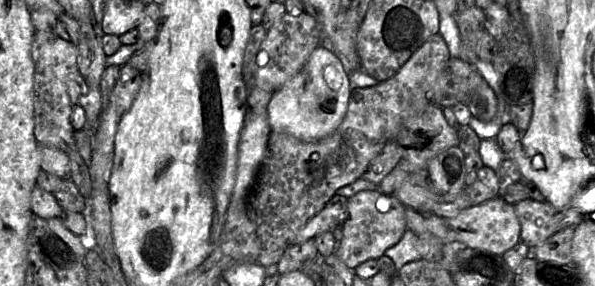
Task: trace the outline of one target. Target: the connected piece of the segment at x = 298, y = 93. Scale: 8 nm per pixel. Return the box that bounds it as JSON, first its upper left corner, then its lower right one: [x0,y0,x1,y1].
[266,45,351,142]

